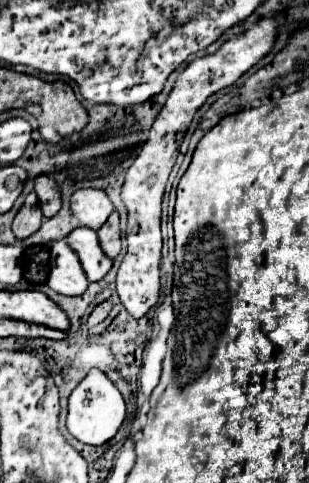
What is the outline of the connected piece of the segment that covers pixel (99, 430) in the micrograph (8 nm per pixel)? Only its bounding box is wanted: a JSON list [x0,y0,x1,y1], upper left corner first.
[66,368,126,446]

